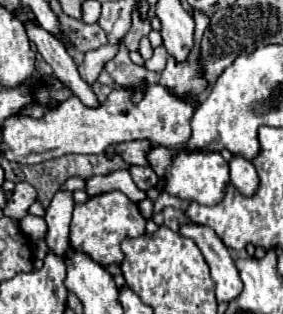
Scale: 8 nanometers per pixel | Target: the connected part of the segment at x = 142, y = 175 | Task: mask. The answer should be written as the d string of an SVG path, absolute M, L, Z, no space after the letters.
M130 165L130 175L134 179L134 183L138 185L138 189L142 191L148 191L150 187L154 187L158 183L158 177L156 173L150 169L150 167L140 167L140 165Z

